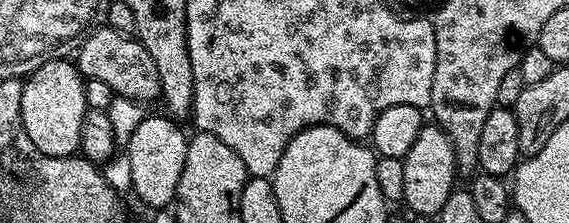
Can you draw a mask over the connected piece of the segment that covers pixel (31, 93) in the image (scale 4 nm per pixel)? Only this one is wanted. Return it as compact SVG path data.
M48 57L44 64L24 79L20 126L40 155L66 157L79 152L82 121L89 108L84 92L86 80L75 62L71 58L56 58Z

